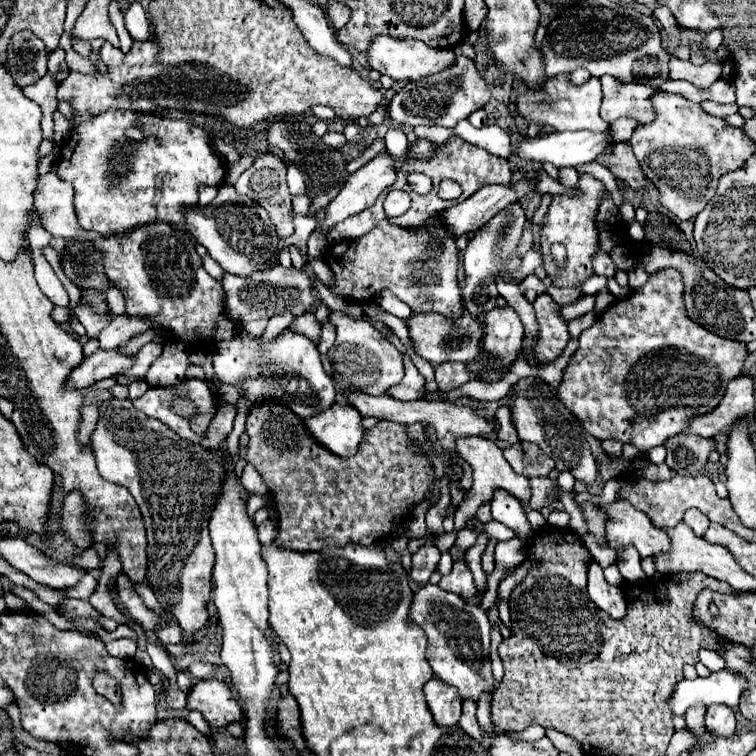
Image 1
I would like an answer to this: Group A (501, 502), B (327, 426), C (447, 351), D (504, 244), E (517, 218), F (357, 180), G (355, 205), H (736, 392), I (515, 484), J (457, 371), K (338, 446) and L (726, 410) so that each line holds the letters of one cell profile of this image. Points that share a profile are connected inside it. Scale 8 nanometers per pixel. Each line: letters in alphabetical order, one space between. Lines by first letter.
A
B K
C
D E
F G
H L
I
J

